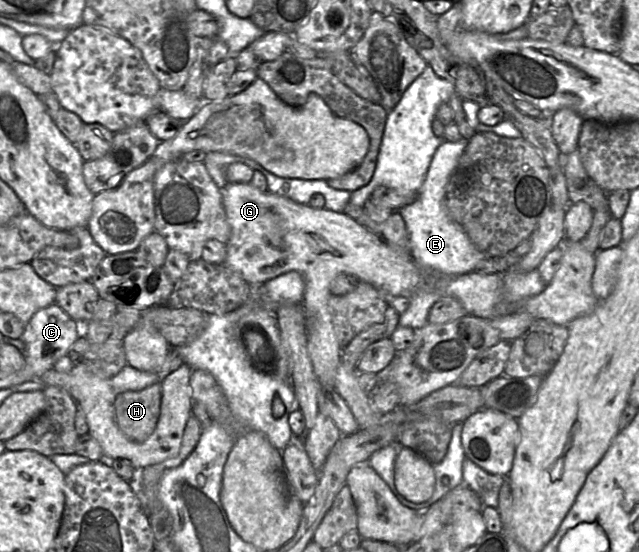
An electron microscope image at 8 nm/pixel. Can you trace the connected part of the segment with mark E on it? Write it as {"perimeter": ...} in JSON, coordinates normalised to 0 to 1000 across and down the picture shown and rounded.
{"perimeter":[[[734,254],[693,255],[684,268],[665,326],[651,357],[624,384],[634,402],[640,428],[642,460],[664,493],[693,500],[717,500],[742,491],[745,480],[762,466],[748,453],[732,428],[698,382],[695,355],[706,319],[712,312],[720,283]]]}

